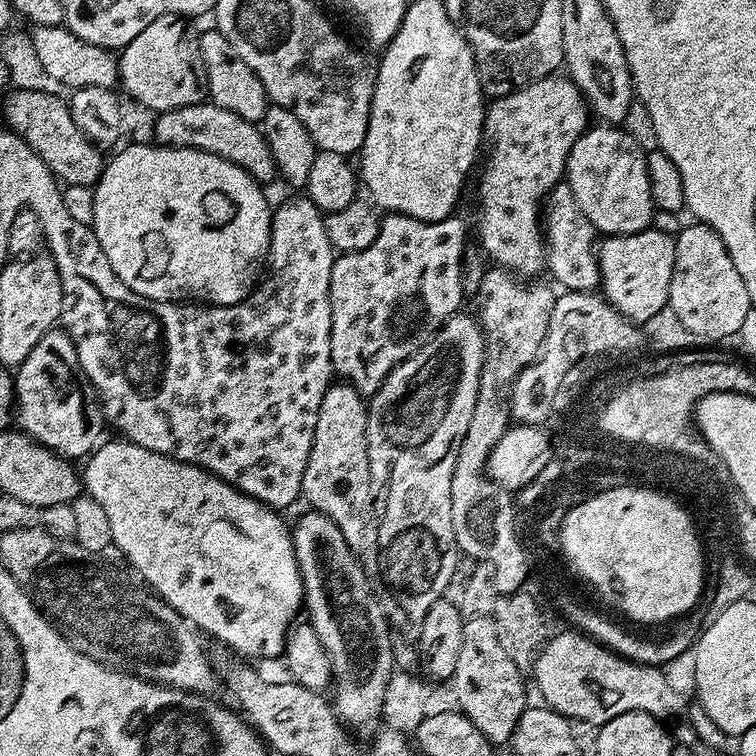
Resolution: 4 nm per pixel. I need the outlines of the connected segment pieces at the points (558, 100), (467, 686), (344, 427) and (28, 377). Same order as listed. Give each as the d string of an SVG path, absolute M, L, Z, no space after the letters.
M553 74L551 76L543 76L541 80L530 82L526 86L522 86L518 90L514 90L505 96L495 97L487 105L484 114L484 134L485 137L492 136L492 145L488 148L488 161L484 164L484 173L480 176L480 244L484 247L486 255L492 259L493 265L508 269L509 272L515 272L521 278L536 278L541 271L546 268L546 245L544 242L544 234L542 231L542 205L547 201L548 195L552 193L553 188L565 179L566 169L568 166L568 155L574 146L574 142L578 142L581 134L588 131L590 127L590 107L588 101L578 90L578 86L573 80L568 79L564 74Z
M476 614L471 618L465 619L464 629L462 630L462 651L458 654L458 666L454 666L454 674L451 682L455 692L459 695L459 711L463 712L482 734L494 746L507 745L512 739L514 730L518 726L518 718L522 718L525 708L529 707L530 700L524 693L525 673L520 671L515 659L506 652L500 641L500 625L491 615Z
M329 384L318 410L318 426L314 426L314 442L310 458L306 458L306 474L302 474L300 491L308 499L307 507L334 522L342 537L353 549L359 549L370 532L371 474L367 457L366 422L368 405L353 384Z
M55 326L42 334L38 344L30 350L28 355L14 372L15 405L14 424L26 436L31 436L39 444L46 445L53 452L75 460L74 458L87 457L105 435L106 421L104 418L104 405L101 397L91 388L89 381L80 368L80 359L76 353L74 342L68 337L63 327Z

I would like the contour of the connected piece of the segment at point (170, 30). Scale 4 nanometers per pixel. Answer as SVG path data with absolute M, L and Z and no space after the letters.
M166 14L162 18L154 18L134 42L130 42L119 53L120 82L119 87L132 100L137 100L144 108L149 108L152 114L172 111L176 107L192 106L202 103L208 96L208 79L206 78L206 66L202 62L202 50L197 29L192 29L187 19L179 15Z

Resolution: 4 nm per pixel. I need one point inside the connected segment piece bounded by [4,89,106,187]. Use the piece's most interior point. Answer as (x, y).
(44, 120)

